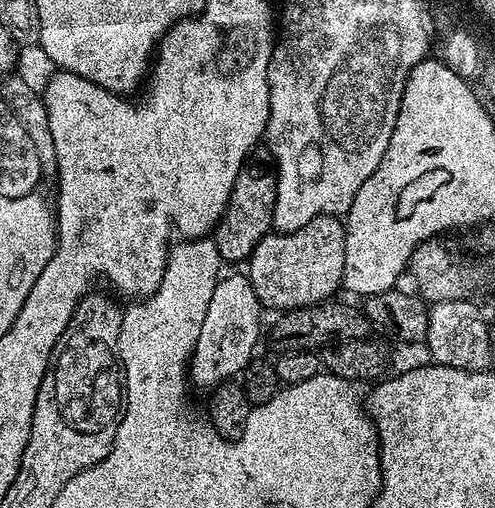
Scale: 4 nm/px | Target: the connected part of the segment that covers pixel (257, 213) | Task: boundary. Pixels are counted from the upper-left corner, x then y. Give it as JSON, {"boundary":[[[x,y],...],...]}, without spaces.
{"boundary":[[[246,165],[241,168],[239,177],[235,177],[235,185],[231,189],[231,197],[229,204],[225,206],[225,212],[221,214],[221,220],[217,222],[215,230],[211,235],[213,246],[219,249],[222,260],[226,264],[237,263],[248,260],[249,255],[255,249],[255,245],[259,245],[259,241],[270,234],[273,227],[273,201],[275,198],[275,179],[272,174],[269,175],[265,171],[260,171],[257,167]]]}

